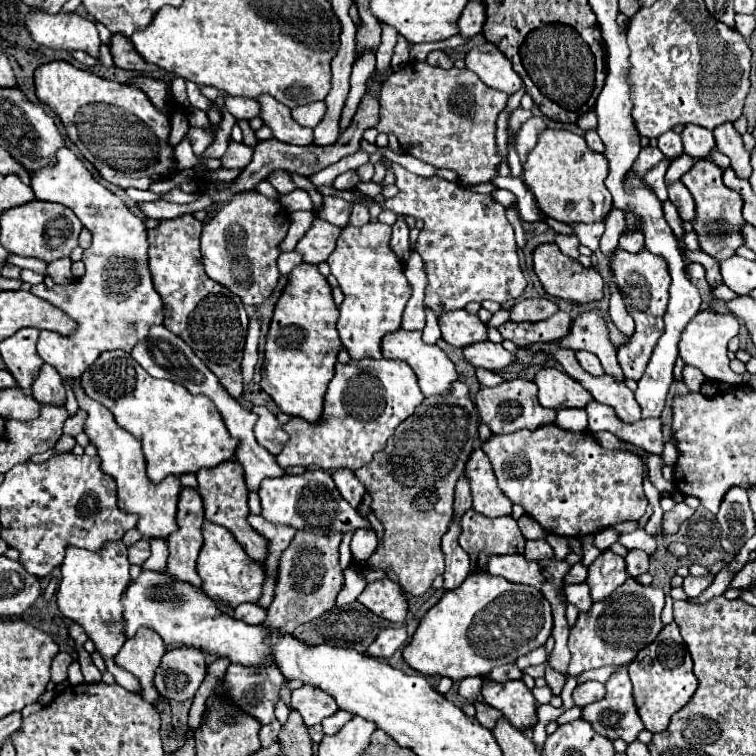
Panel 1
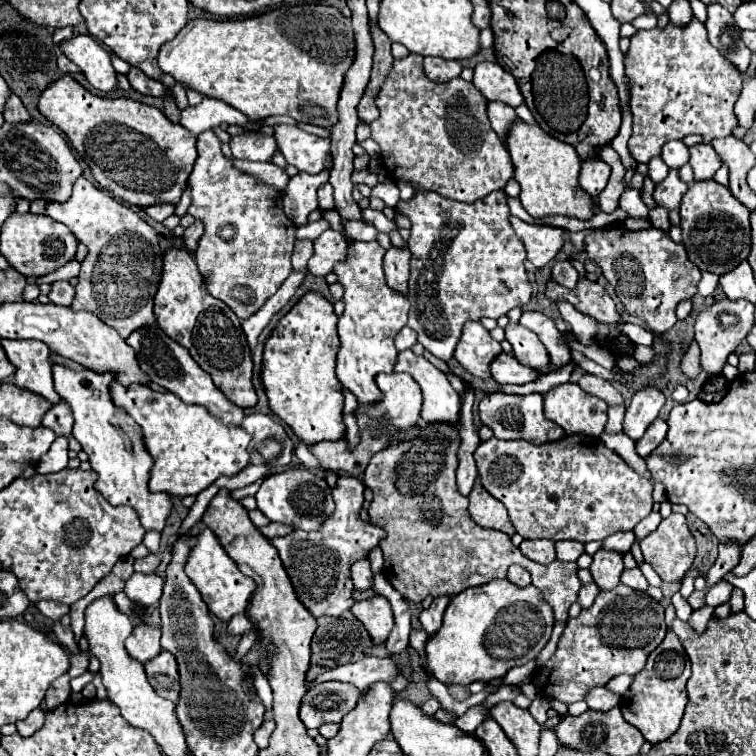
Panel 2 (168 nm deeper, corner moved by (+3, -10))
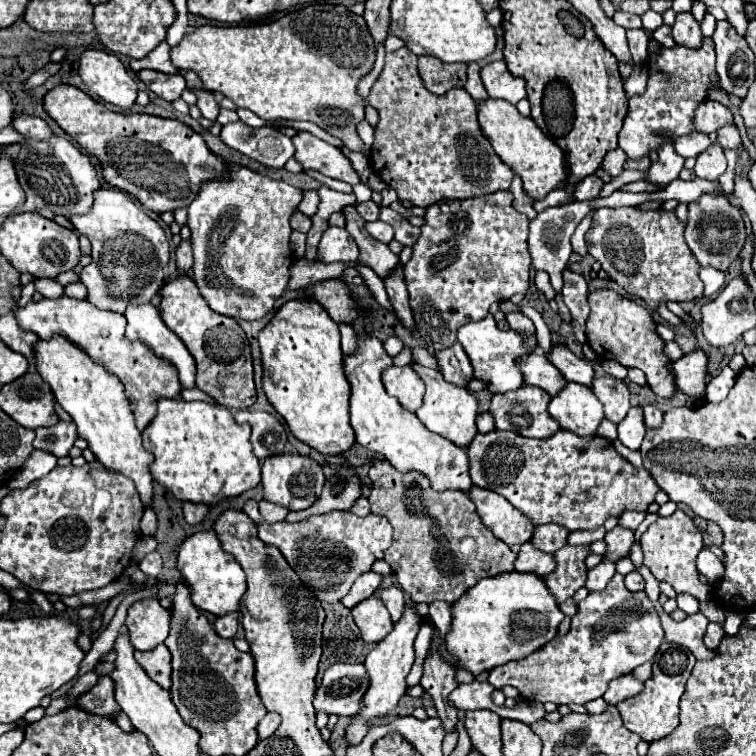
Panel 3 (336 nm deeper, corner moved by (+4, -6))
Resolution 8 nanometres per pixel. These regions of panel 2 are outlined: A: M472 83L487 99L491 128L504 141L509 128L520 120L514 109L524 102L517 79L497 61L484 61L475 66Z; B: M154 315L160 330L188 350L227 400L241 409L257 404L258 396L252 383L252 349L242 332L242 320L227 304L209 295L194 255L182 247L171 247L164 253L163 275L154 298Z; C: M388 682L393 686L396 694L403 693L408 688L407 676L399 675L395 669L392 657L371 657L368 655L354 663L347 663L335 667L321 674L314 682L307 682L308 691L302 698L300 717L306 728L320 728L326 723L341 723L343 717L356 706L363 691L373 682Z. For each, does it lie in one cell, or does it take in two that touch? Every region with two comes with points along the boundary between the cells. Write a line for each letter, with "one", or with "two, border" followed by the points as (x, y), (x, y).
A: two, border (488, 101), (501, 101), (513, 109)
B: one
C: two, border (308, 689), (319, 682), (334, 679), (352, 683), (362, 692)

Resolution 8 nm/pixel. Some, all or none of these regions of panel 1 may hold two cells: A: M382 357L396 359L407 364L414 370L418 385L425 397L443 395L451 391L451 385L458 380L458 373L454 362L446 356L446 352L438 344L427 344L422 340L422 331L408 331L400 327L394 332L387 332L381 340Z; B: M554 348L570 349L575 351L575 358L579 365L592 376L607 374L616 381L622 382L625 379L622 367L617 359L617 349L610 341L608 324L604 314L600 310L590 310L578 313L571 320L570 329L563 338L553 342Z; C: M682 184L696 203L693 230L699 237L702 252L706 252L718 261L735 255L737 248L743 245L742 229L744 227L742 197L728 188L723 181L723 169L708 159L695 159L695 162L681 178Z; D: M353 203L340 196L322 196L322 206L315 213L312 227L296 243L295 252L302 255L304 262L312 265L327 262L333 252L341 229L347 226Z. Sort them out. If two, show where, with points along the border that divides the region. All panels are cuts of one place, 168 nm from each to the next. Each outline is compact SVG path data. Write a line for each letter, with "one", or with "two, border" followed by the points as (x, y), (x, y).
A: one
B: two, border (575, 351), (581, 348), (591, 351), (599, 360), (604, 373)
C: one
D: two, border (315, 217), (317, 216), (341, 228)

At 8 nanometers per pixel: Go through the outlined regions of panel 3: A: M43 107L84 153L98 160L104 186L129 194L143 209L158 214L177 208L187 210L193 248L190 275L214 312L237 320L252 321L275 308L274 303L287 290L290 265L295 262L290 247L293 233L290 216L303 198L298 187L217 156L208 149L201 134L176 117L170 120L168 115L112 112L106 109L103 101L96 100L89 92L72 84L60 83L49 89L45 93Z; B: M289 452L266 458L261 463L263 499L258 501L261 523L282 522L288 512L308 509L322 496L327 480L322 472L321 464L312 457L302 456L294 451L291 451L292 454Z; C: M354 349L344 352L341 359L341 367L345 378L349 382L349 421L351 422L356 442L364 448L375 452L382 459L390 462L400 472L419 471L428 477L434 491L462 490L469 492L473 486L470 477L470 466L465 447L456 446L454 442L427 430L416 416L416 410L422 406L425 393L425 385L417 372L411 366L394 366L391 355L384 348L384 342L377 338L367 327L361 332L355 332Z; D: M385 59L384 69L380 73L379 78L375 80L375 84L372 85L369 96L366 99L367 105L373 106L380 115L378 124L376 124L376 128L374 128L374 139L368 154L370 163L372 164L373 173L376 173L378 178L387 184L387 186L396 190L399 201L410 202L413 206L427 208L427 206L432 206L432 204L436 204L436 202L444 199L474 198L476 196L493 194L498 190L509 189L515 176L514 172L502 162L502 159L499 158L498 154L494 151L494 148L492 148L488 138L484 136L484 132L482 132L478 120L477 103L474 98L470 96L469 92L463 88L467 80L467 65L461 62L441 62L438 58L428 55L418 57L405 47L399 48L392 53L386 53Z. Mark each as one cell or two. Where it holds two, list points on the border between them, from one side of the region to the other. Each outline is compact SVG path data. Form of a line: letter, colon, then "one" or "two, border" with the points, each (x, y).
A: two, border (221, 158), (224, 169), (218, 175), (205, 180), (199, 186), (195, 196), (185, 209)
B: two, border (262, 499), (279, 504), (290, 510)
C: two, border (392, 365), (386, 367), (380, 374), (383, 387), (405, 409), (414, 413)
D: two, border (418, 57), (417, 71), (427, 89), (441, 94), (452, 87), (462, 87)

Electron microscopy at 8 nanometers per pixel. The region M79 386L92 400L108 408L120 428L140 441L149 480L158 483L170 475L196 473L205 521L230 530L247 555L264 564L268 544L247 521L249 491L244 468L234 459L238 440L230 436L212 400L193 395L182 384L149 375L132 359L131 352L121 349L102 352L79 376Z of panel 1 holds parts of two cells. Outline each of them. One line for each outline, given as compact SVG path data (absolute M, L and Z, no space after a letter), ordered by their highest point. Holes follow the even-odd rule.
M121 349L102 352L91 367L79 376L79 386L83 387L84 393L92 400L108 408L120 428L140 441L145 470L152 482L158 483L170 475L180 477L182 473L196 473L204 468L216 467L235 457L238 440L230 436L212 400L207 396L193 395L182 384L149 375L132 359L131 352Z
M234 458L218 464L216 467L204 468L196 471L198 492L203 500L205 521L224 526L232 532L232 535L240 542L247 555L256 560L260 565L264 564L267 555L267 540L255 532L248 524L249 516L248 496L249 491L244 477L244 468Z

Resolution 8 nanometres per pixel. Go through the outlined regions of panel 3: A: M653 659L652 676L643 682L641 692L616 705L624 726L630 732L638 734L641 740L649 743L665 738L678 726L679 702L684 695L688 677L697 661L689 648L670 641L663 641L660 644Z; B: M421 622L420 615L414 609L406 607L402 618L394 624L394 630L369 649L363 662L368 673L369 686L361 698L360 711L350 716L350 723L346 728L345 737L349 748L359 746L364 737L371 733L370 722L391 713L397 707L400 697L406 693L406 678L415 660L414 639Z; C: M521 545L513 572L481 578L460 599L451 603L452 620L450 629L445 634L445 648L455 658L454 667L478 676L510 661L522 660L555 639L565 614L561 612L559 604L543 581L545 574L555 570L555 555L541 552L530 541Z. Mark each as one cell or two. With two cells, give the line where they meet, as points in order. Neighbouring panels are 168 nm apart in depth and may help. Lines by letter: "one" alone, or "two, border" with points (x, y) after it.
A: one
B: one
C: two, border (514, 569), (521, 572), (535, 573), (542, 577)

